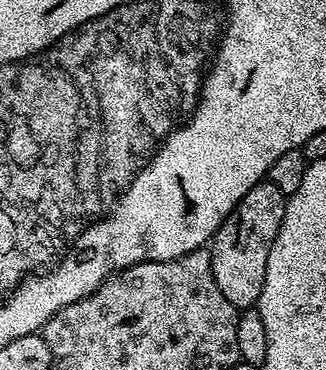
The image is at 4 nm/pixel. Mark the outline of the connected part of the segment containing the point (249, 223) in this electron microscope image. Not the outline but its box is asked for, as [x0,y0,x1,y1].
[210,183,285,310]

